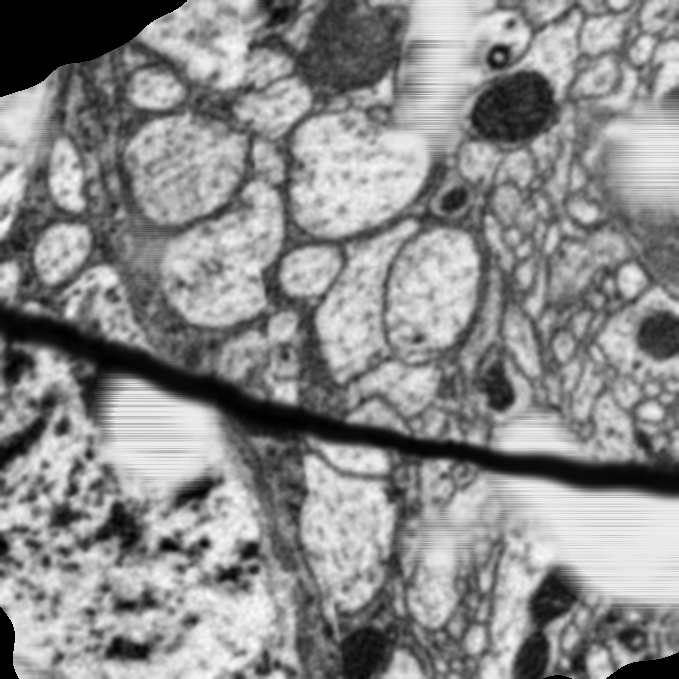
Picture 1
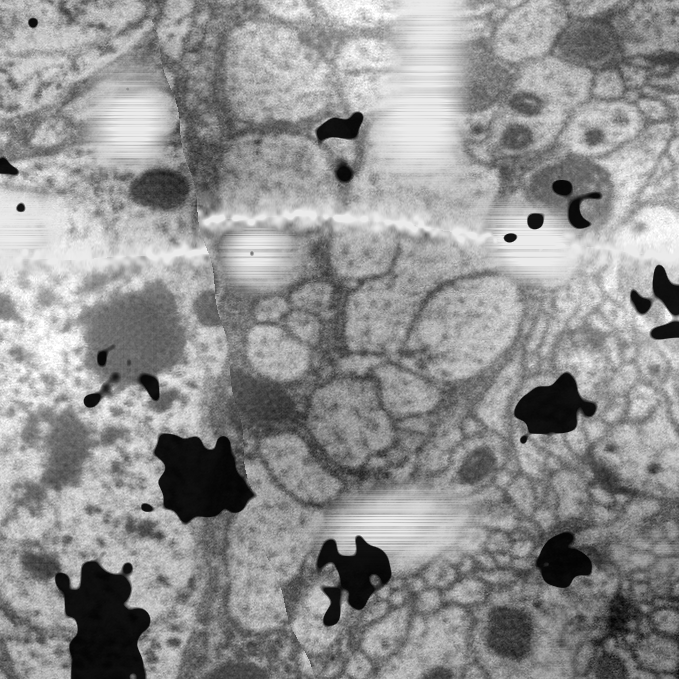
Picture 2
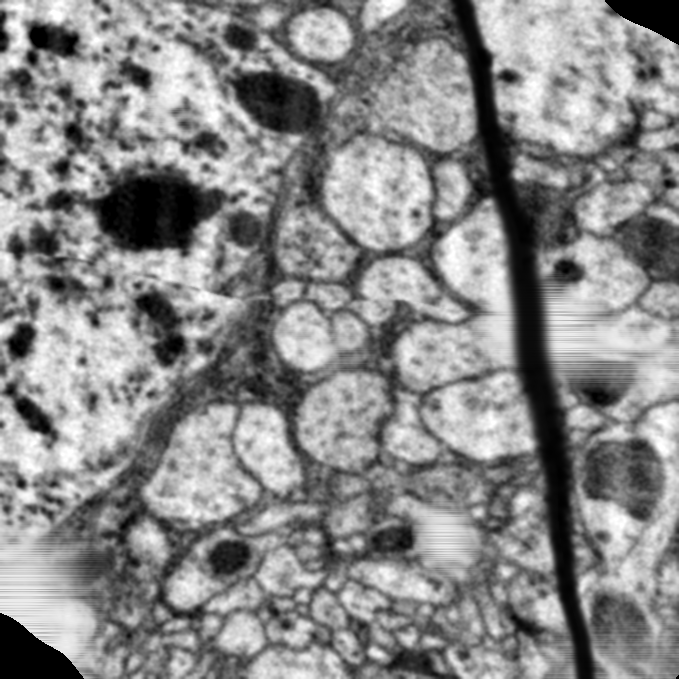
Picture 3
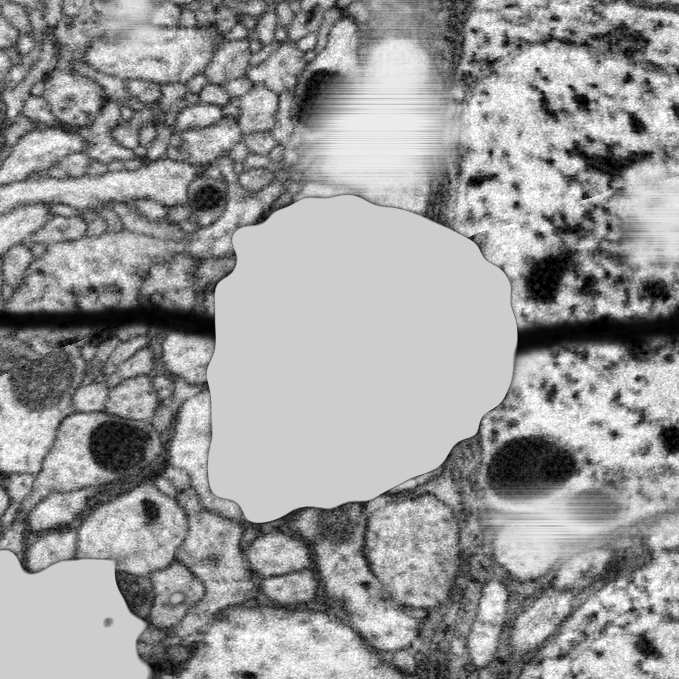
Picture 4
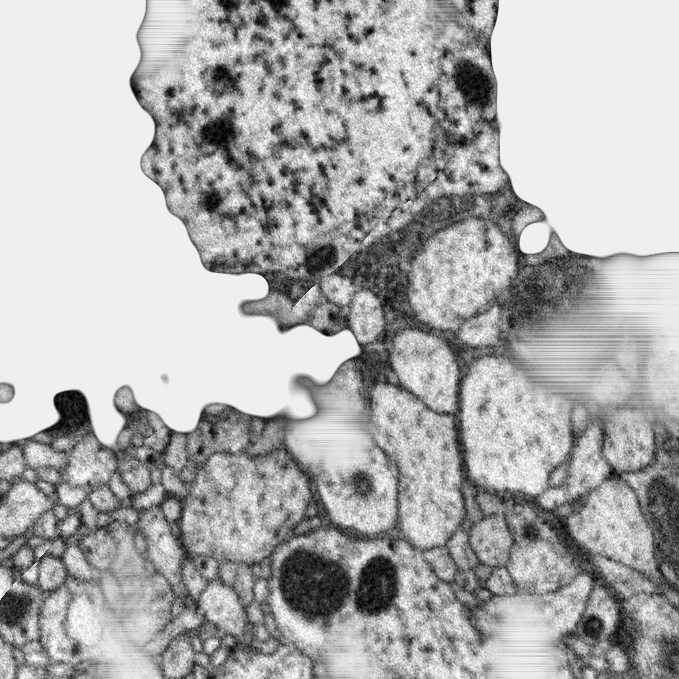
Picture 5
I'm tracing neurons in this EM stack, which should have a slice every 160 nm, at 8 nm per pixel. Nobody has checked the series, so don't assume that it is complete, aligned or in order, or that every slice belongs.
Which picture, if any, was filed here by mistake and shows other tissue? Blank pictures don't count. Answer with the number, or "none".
none

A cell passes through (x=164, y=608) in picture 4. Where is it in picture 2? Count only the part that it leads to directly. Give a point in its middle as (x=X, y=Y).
(x=530, y=32)

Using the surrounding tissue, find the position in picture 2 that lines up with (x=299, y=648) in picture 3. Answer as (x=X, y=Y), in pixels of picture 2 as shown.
(x=446, y=624)

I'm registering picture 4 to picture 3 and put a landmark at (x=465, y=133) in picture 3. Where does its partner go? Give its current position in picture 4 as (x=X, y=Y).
(x=365, y=543)

